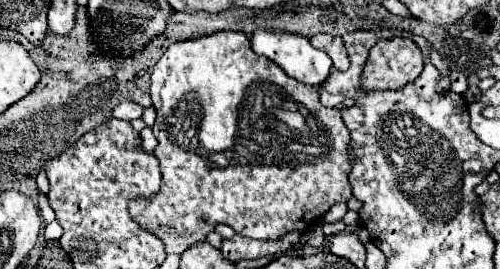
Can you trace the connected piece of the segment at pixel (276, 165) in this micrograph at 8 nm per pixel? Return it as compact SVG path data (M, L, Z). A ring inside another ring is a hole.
M218 31L212 35L200 35L184 41L176 41L166 49L166 53L160 57L152 71L152 107L156 109L156 123L152 127L154 137L158 139L158 147L154 155L160 161L160 173L162 173L162 185L154 199L136 199L130 201L130 211L138 225L142 229L152 231L156 237L162 239L166 245L166 253L182 253L188 249L188 245L204 241L210 231L214 231L216 223L230 225L236 233L250 237L250 239L278 239L288 231L306 231L308 227L314 227L312 223L318 221L334 203L348 201L352 197L352 185L348 181L348 175L352 171L352 155L350 155L350 133L340 117L338 109L324 107L320 103L320 89L314 85L306 85L290 75L284 73L274 61L268 57L256 55L250 47L250 37L242 31ZM234 147L234 155L212 155L222 153Z

